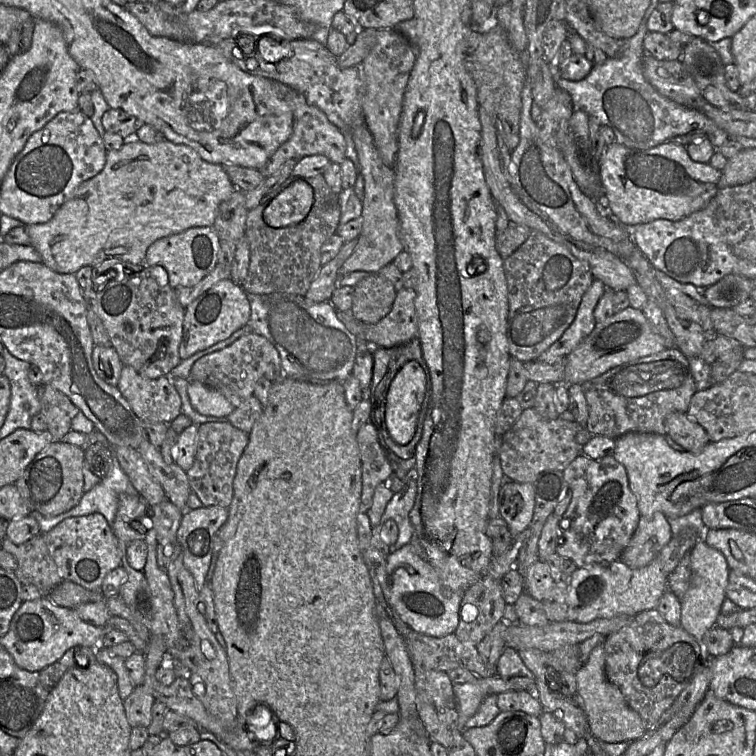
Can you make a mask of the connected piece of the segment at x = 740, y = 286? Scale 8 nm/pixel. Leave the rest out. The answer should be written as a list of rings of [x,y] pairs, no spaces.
[[[729,274],[705,288],[702,294],[712,307],[733,308],[750,297],[751,282],[747,277]]]

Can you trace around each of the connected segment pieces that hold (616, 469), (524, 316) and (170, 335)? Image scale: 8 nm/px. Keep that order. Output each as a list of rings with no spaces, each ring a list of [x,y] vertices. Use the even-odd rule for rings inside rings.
[[[579,454],[563,470],[563,475],[572,491],[572,498],[560,522],[561,541],[556,547],[560,557],[571,559],[577,567],[590,564],[608,565],[619,560],[623,550],[629,544],[640,518],[637,500],[629,488],[626,469],[613,456],[592,459]]]
[[[531,230],[527,240],[503,260],[507,283],[507,340],[509,354],[522,362],[536,361],[556,342],[575,319],[580,302],[594,277],[589,266],[575,257],[564,245],[537,230]]]
[[[144,267],[144,269],[141,272],[139,272],[137,275],[135,275],[130,279],[125,279],[121,281],[115,280],[115,281],[111,281],[110,283],[107,283],[107,285],[105,285],[105,287],[102,290],[96,291],[96,294],[91,294],[89,301],[93,309],[101,319],[109,335],[111,345],[117,351],[123,365],[128,365],[133,367],[140,375],[146,378],[156,379],[161,376],[167,376],[170,373],[170,371],[180,363],[181,358],[179,356],[179,346],[183,336],[183,320],[184,320],[186,308],[184,308],[180,304],[176,290],[172,288],[169,284],[160,286],[156,278],[149,271],[148,267]]]

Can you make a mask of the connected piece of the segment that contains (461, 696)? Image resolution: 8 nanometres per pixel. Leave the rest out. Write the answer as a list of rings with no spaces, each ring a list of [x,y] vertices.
[[[498,674],[487,678],[480,677],[473,683],[454,684],[453,693],[460,727],[465,728],[467,721],[477,712],[487,696],[498,695],[508,690],[513,690],[513,686]]]

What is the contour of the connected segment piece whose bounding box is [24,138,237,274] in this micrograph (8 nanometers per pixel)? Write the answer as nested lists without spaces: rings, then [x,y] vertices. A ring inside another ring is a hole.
[[[134,138],[124,141],[119,150],[107,151],[106,163],[103,170],[95,177],[81,183],[70,197],[56,211],[52,219],[46,223],[24,225],[32,245],[42,257],[42,263],[58,273],[75,274],[83,266],[95,267],[105,260],[118,259],[132,264],[143,264],[147,249],[156,240],[183,232],[192,227],[212,227],[218,209],[223,201],[228,200],[237,188],[220,164],[208,163],[200,158],[193,149],[186,145],[174,144],[163,140],[153,144],[146,144]]]

